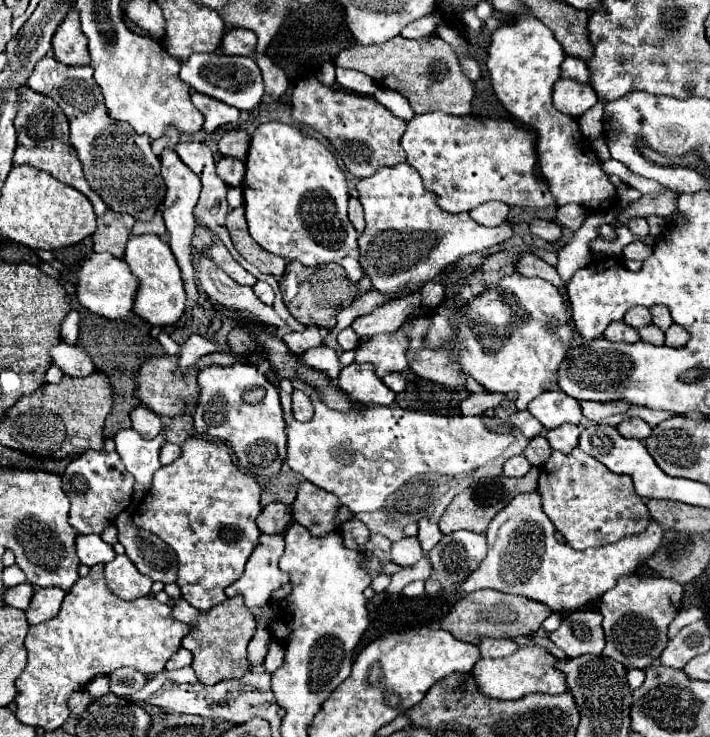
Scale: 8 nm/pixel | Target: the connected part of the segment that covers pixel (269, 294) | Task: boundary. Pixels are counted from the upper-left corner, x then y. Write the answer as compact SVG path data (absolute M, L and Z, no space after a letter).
M257 281L255 285L253 285L253 291L257 293L257 297L265 303L265 305L273 305L273 289L271 289L271 285L269 283L265 283L265 281Z

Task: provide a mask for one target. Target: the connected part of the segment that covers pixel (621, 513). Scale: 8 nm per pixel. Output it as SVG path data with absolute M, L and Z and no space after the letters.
M579 447L569 455L551 453L549 461L541 467L537 491L543 497L545 515L573 549L603 547L625 535L639 535L651 523L645 501L633 489L631 477L611 473L601 461L583 453Z

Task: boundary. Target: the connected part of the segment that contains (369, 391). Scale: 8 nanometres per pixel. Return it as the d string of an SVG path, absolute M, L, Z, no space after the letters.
M351 363L341 369L337 387L361 405L393 405L395 393L375 375L369 363Z

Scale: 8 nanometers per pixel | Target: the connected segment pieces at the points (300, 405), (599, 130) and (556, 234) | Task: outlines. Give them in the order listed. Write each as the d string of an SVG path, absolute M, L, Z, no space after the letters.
M293 391L293 415L297 421L309 421L313 417L311 399L301 391Z
M599 101L598 106L593 106L579 117L579 125L583 136L588 139L596 139L603 134L603 108L605 101Z
M533 219L529 223L529 229L533 235L545 239L545 241L557 241L561 237L561 227L555 221L545 221L545 219Z

